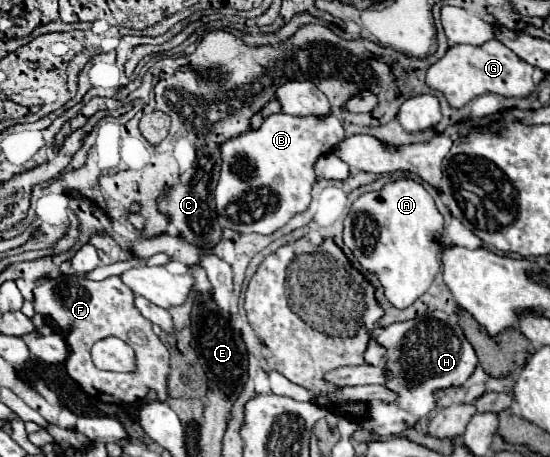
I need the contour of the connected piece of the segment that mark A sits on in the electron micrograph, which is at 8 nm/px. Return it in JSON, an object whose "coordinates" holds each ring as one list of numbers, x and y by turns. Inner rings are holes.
{"coordinates":[[401,178,379,192,367,192,355,200,345,218,343,242,365,272,379,278,385,298,399,310,411,306,427,292,439,272,443,216,431,194,419,180]]}

